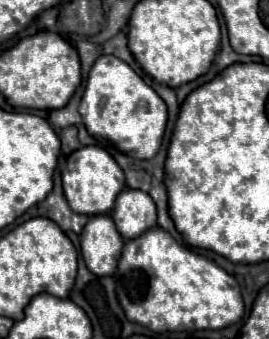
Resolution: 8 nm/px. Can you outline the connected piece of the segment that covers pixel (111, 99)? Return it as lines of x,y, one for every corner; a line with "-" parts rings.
114,55
96,59
80,101
80,115
92,137
108,139
116,149
134,159
152,159
160,149
166,127
166,103
162,103
128,63
122,63

